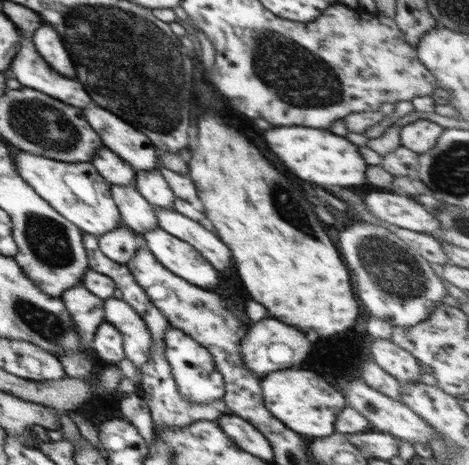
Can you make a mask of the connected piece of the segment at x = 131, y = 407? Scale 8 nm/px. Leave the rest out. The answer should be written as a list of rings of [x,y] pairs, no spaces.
[[[132,393],[120,399],[119,408],[124,417],[138,430],[147,447],[150,447],[154,442],[154,429],[148,403],[140,393]]]

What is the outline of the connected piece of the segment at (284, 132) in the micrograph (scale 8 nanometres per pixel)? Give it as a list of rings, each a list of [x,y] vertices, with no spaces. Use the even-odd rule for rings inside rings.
[[[298,126],[270,128],[264,132],[264,142],[292,174],[306,182],[314,182],[318,186],[358,186],[366,182],[366,162],[362,160],[358,148],[328,130]]]

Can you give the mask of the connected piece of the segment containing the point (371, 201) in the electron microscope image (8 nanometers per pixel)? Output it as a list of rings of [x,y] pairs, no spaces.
[[[395,191],[370,192],[363,199],[365,207],[372,216],[376,216],[378,222],[382,220],[396,227],[429,235],[441,229],[440,222],[434,218],[435,214],[409,195]]]

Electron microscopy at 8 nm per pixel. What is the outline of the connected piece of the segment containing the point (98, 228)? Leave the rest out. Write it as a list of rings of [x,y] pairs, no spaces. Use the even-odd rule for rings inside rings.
[[[13,150],[12,157],[19,175],[36,194],[84,233],[99,237],[123,223],[119,208],[111,195],[110,183],[92,162],[69,163],[20,150]]]

